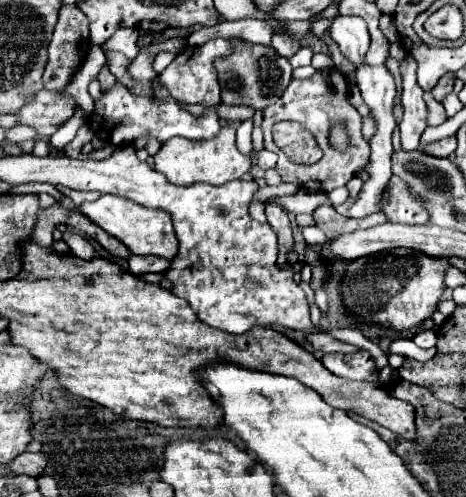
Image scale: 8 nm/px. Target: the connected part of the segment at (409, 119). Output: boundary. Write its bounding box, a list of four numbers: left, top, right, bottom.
[398,55,426,145]

